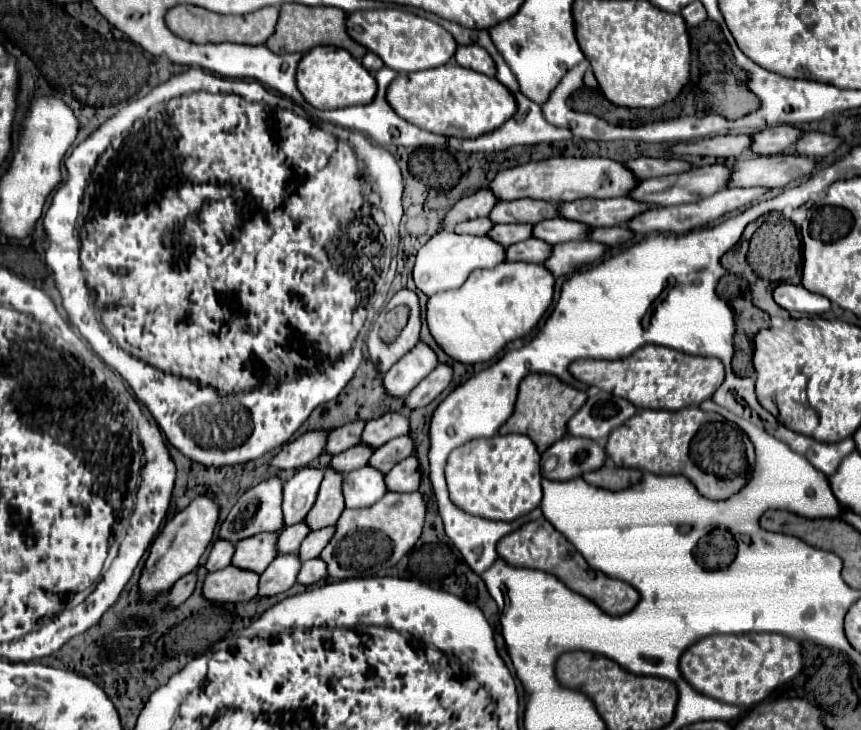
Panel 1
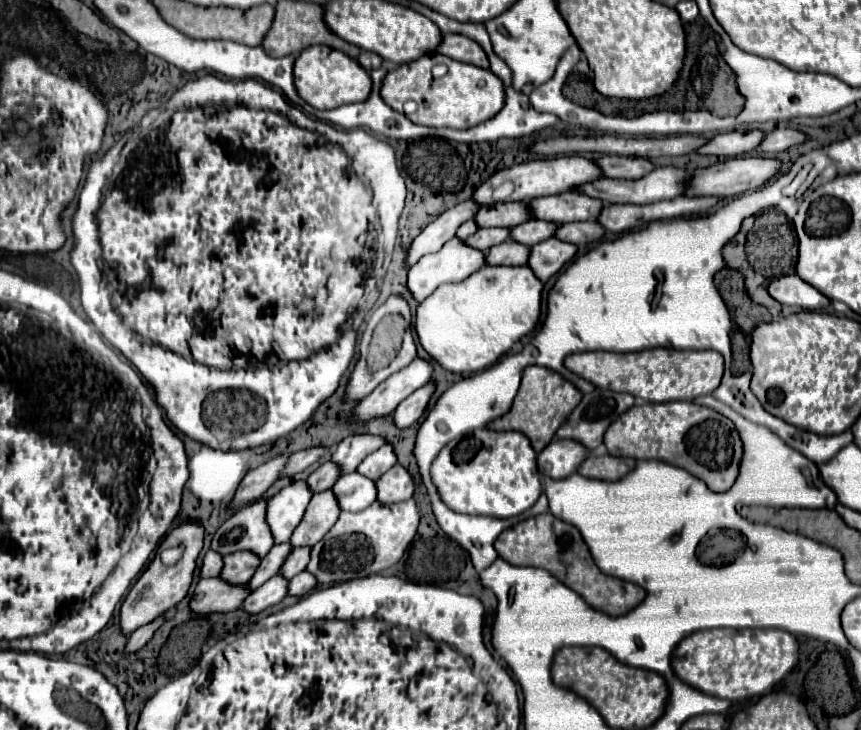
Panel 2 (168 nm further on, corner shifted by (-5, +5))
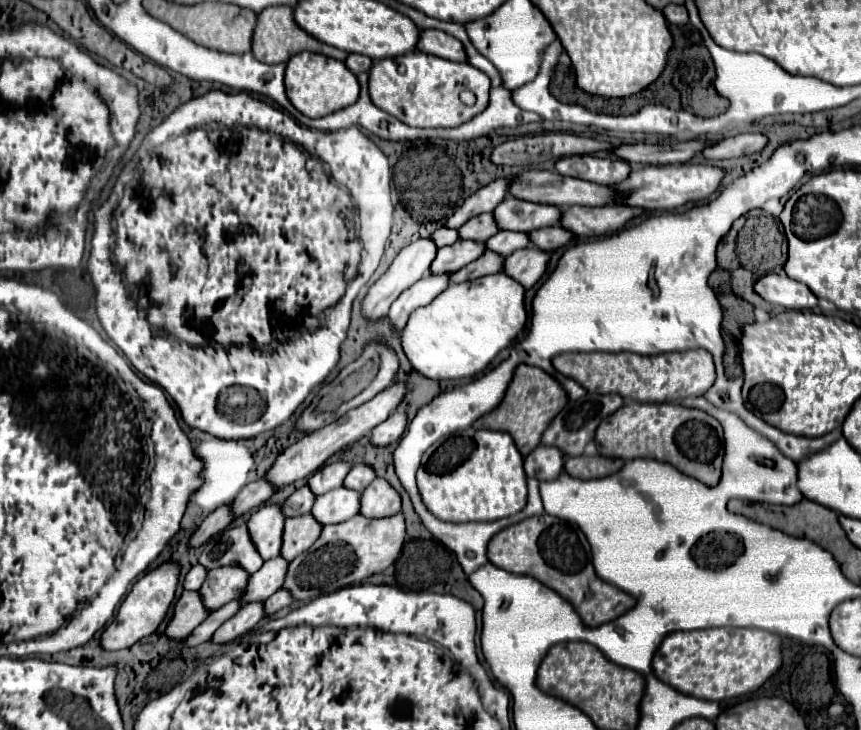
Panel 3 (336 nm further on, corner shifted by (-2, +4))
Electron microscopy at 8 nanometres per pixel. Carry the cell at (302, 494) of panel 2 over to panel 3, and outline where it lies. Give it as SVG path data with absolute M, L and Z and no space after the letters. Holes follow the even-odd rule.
M280 505L260 507L258 511L254 511L250 515L246 525L248 525L250 537L254 539L254 545L258 547L258 553L262 555L264 561L280 555L284 521L286 521L286 517L282 515Z

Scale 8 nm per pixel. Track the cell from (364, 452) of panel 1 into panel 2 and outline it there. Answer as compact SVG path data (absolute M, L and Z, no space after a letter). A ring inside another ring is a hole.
M325 462L321 464L309 478L307 478L307 484L313 492L319 492L319 490L325 490L329 486L333 486L333 482L337 482L339 474L341 474L341 468L337 468L339 464L335 462Z

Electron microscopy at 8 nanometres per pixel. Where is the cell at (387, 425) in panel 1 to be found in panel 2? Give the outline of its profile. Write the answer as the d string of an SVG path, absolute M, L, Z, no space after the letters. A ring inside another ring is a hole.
M353 434L353 436L343 438L337 444L331 460L341 466L343 474L349 474L349 472L357 470L357 466L371 452L375 452L377 448L381 448L383 444L385 444L385 438L381 438L377 434Z

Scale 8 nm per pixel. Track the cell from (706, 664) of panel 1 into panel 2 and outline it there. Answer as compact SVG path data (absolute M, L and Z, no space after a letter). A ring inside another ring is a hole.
M715 628L693 632L673 650L675 674L689 686L725 700L747 700L767 694L797 664L799 644L793 634L777 628Z

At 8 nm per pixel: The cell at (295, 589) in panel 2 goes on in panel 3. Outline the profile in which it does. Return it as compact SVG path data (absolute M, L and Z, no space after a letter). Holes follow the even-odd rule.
M286 589L276 591L276 593L270 595L270 597L266 599L266 603L264 603L264 607L266 607L266 617L274 615L274 613L280 611L282 607L288 607L290 603L292 603L292 597L290 597L290 593L288 593Z

